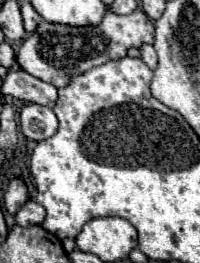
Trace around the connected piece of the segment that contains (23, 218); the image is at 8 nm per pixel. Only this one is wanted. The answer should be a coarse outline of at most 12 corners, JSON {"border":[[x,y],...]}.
{"border":[[36,201],[16,213],[16,223],[20,227],[40,225],[46,211]]}

